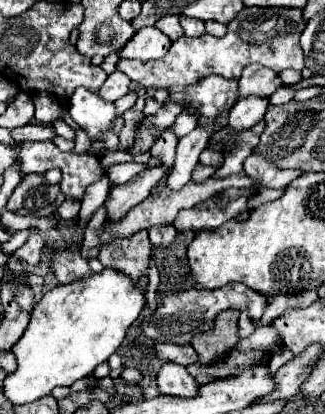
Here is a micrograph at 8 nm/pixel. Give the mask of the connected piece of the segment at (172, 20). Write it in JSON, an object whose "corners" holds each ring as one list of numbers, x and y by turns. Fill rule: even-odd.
{"corners":[[164,16,162,20,158,20,158,24,154,24,160,32,164,32,170,40,178,40,184,32,182,26,178,22,178,16]]}

